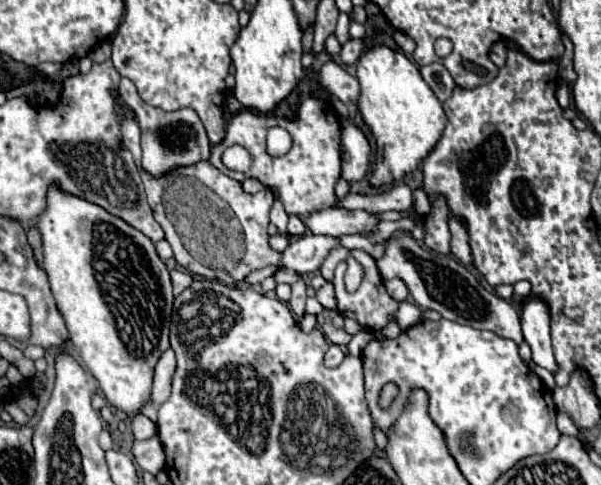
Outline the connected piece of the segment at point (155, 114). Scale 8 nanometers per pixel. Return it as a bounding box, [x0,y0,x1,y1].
[119,78,209,178]

